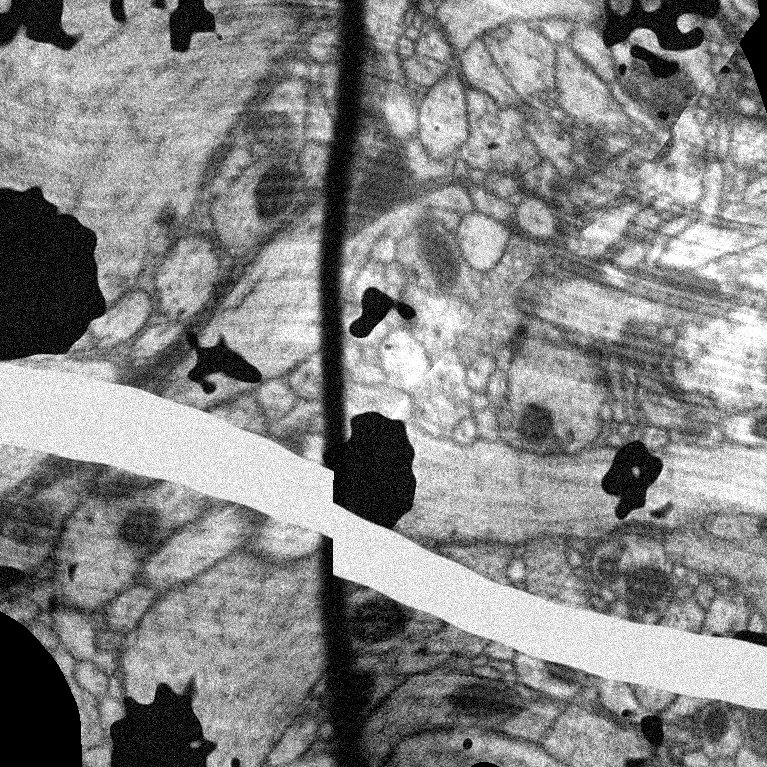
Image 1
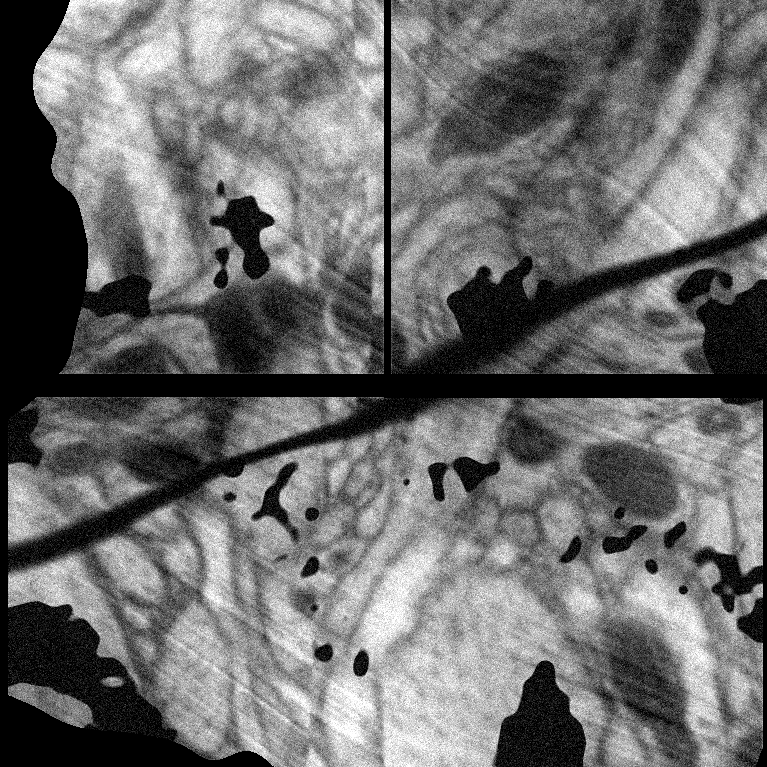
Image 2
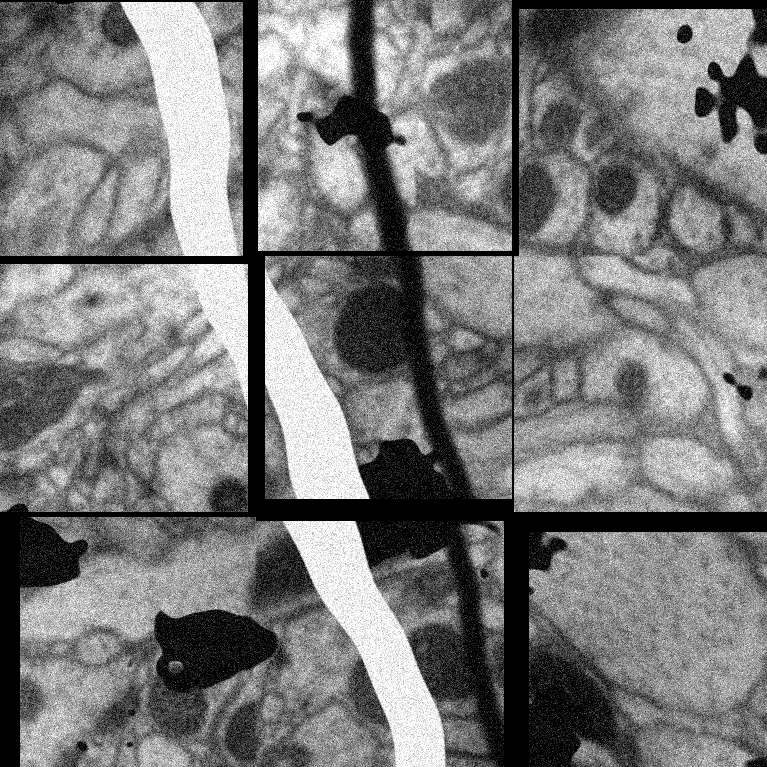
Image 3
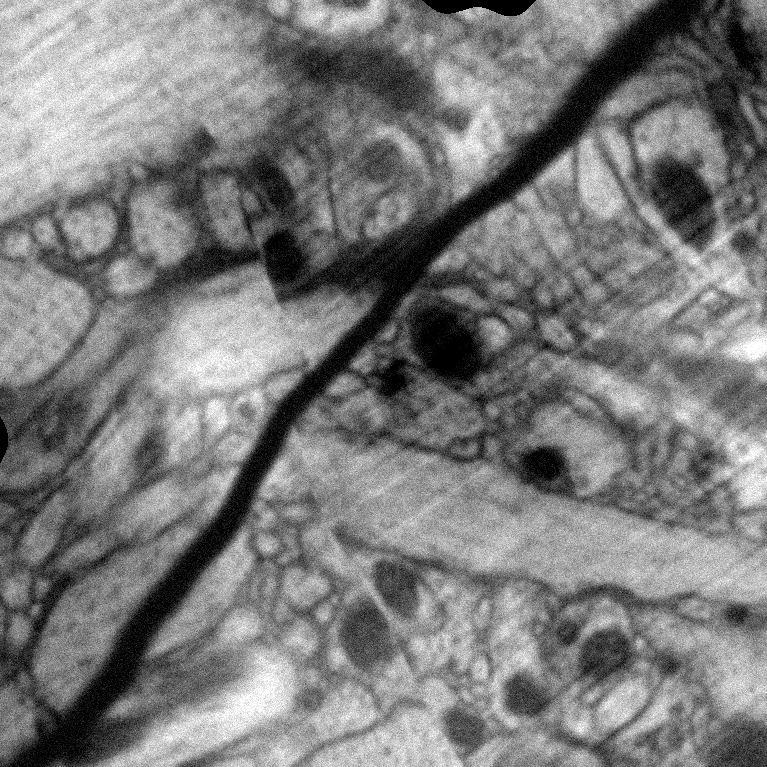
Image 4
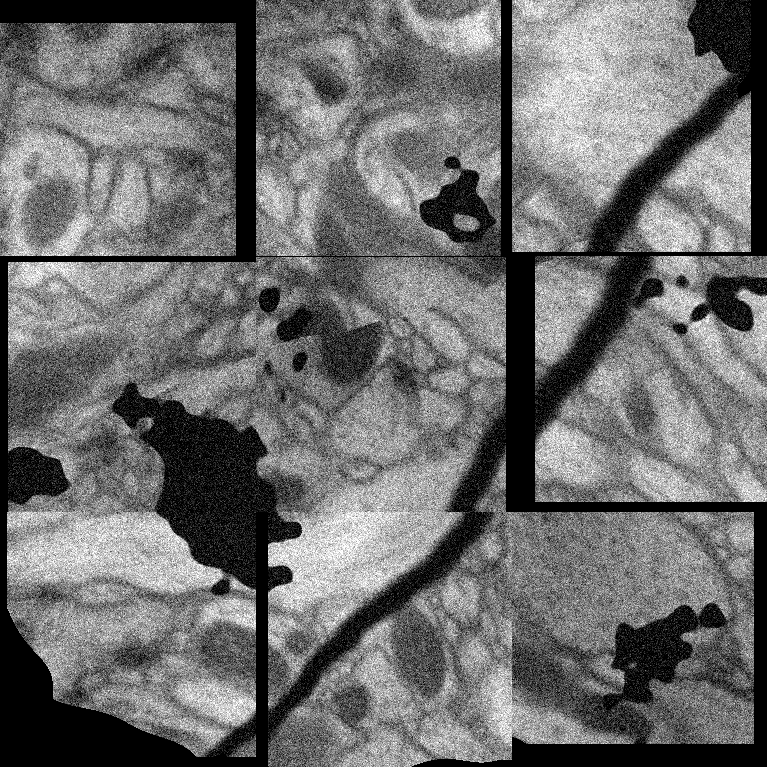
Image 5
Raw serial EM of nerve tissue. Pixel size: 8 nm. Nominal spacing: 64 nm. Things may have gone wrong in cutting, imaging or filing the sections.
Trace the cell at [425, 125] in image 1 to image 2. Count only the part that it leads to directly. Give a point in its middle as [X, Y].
[268, 207]

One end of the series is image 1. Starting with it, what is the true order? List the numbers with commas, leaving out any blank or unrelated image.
1, 4, 5, 2, 3

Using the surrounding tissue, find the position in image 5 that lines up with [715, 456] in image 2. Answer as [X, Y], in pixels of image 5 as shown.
[386, 719]

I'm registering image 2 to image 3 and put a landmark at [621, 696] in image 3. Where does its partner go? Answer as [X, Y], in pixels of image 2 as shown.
[617, 721]

